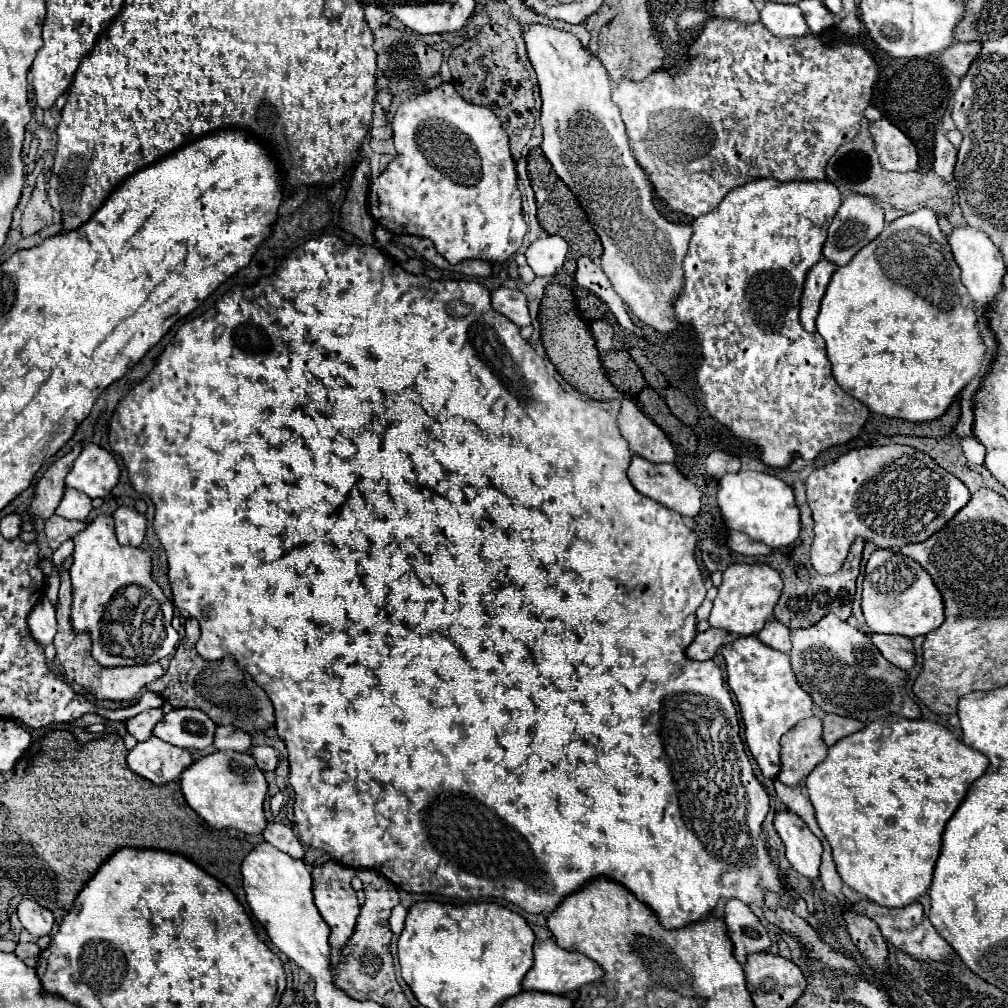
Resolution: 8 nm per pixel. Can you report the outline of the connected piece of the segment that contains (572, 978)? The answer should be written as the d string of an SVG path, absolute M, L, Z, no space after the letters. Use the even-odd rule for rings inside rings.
M536 941L534 943L534 965L524 977L524 989L534 989L534 991L546 991L546 993L556 993L564 995L568 991L576 991L584 985L590 983L600 983L604 977L602 967L588 959L584 953L578 951L566 951L558 947L554 941Z

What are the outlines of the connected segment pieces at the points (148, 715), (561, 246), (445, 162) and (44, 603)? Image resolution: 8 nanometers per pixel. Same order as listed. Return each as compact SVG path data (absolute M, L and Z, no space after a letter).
M148 709L144 713L138 713L136 717L126 721L126 729L130 735L134 735L138 741L148 741L152 735L152 729L158 721L162 721L164 713L162 709Z
M550 235L534 241L526 251L526 259L536 275L554 275L564 265L566 253L568 243L558 235Z
M444 83L420 97L402 103L392 119L394 145L400 151L386 171L370 185L370 213L376 223L394 233L410 233L432 239L436 249L450 261L482 259L504 263L514 255L526 235L520 193L516 187L516 165L510 157L508 135L500 127L500 119L486 107L466 103L450 83Z
M48 597L34 605L34 609L28 613L26 623L36 643L40 643L42 647L48 647L52 643L56 635L56 609Z

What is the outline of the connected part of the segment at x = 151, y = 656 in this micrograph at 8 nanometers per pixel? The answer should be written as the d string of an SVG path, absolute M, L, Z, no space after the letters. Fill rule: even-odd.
M98 515L92 523L86 525L84 531L72 537L74 553L72 553L72 613L70 625L76 633L88 633L92 639L92 659L102 667L132 667L132 665L148 665L156 663L162 657L170 655L178 643L178 633L172 629L172 603L162 593L160 585L152 579L150 553L124 547L116 541L112 531L112 517Z

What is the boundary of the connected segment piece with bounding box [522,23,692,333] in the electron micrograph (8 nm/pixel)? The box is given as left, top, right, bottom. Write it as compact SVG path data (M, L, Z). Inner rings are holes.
M530 23L524 29L522 37L526 43L528 59L534 67L538 87L540 87L540 97L542 97L542 115L540 115L540 123L544 131L542 151L546 159L552 163L556 175L576 195L576 199L580 201L582 209L588 215L590 225L600 235L600 241L604 247L604 253L600 257L604 273L608 275L616 293L626 301L626 305L632 309L636 317L640 317L644 323L652 325L654 329L662 333L674 331L678 327L678 321L672 315L670 303L672 303L672 295L680 291L680 283L682 283L680 261L684 259L688 251L688 243L692 239L692 225L670 223L652 205L652 185L648 183L642 167L632 157L632 151L628 147L626 127L620 117L620 109L612 101L608 71L604 69L600 59L596 59L596 55L586 51L576 35L550 27L550 25ZM610 171L616 171L616 179L610 179Z

